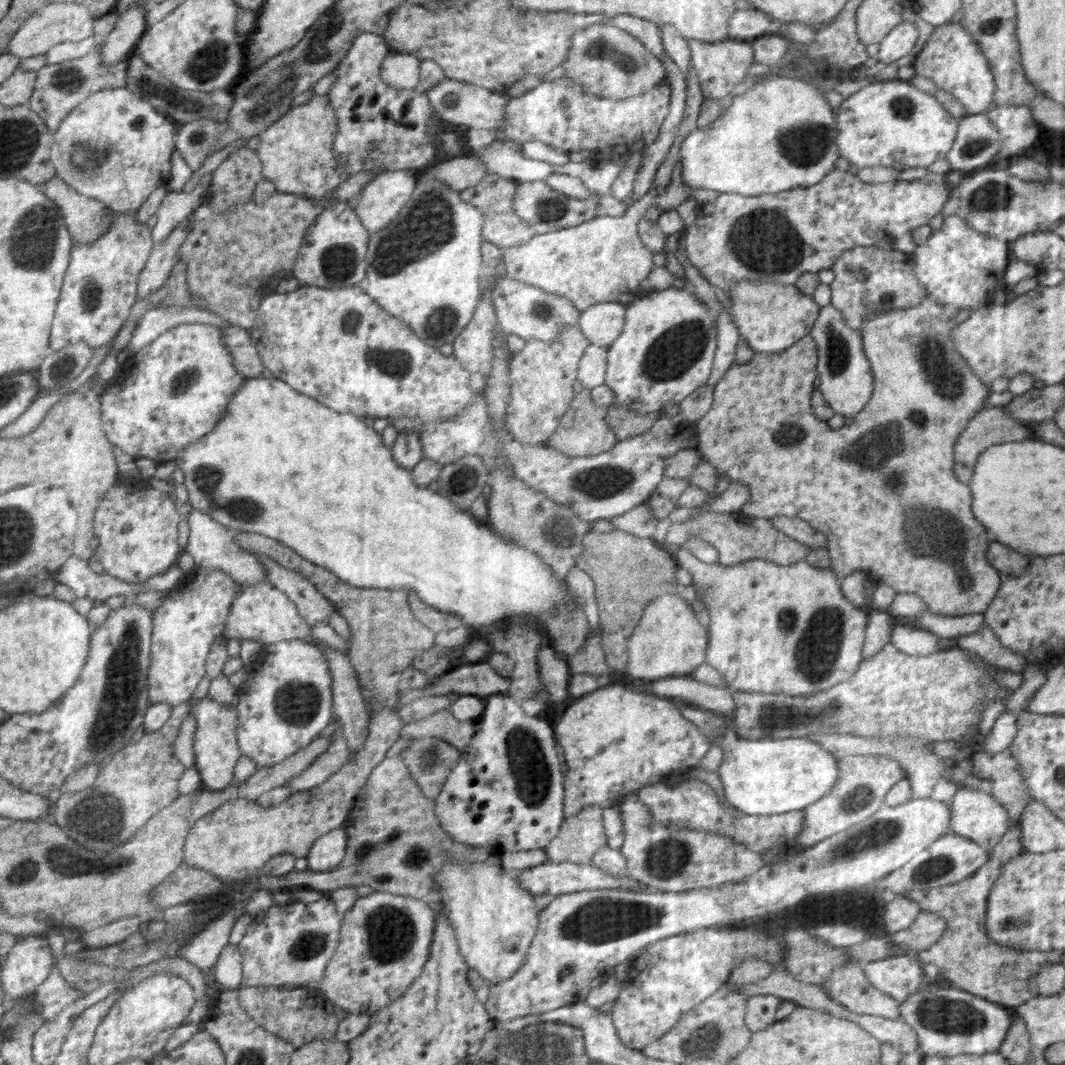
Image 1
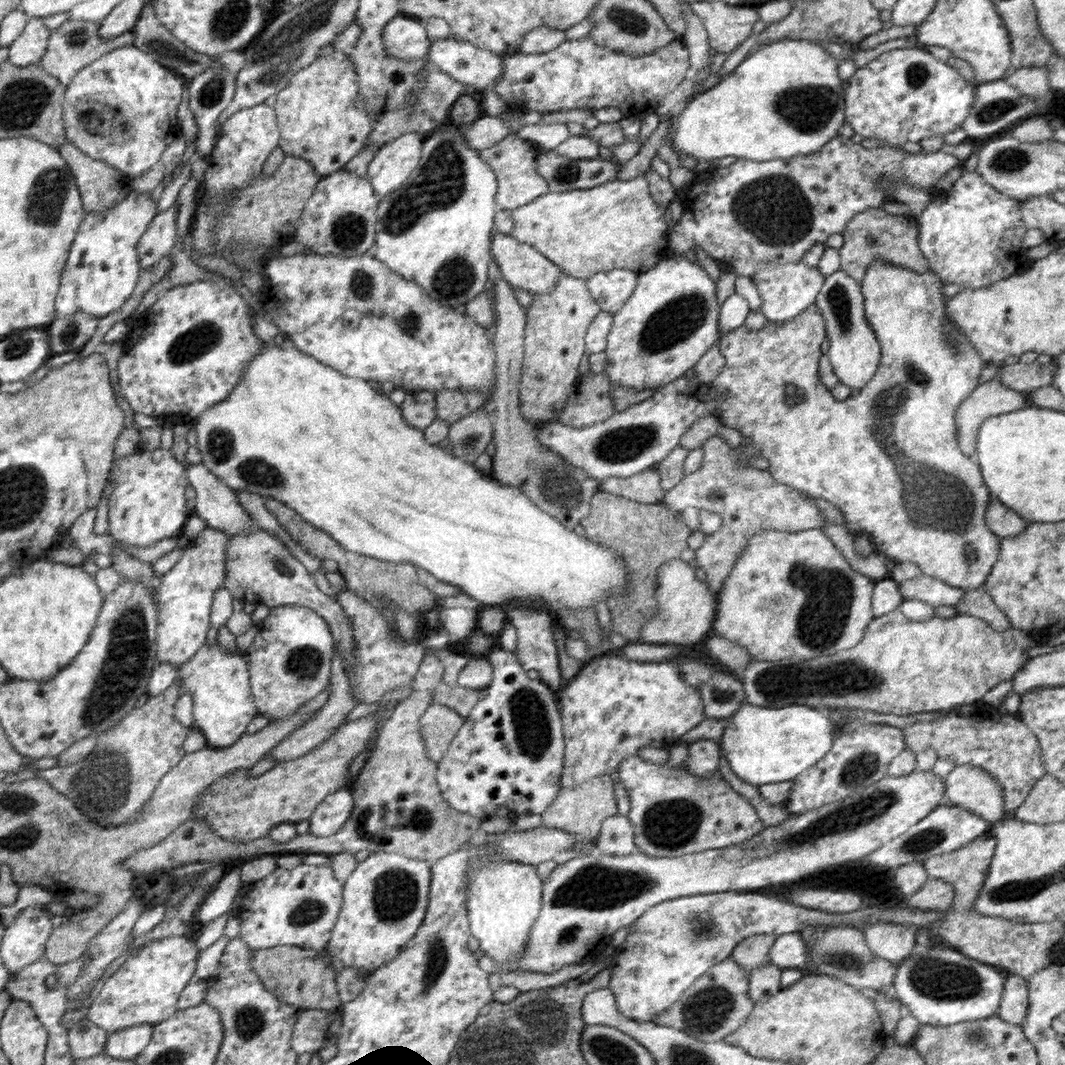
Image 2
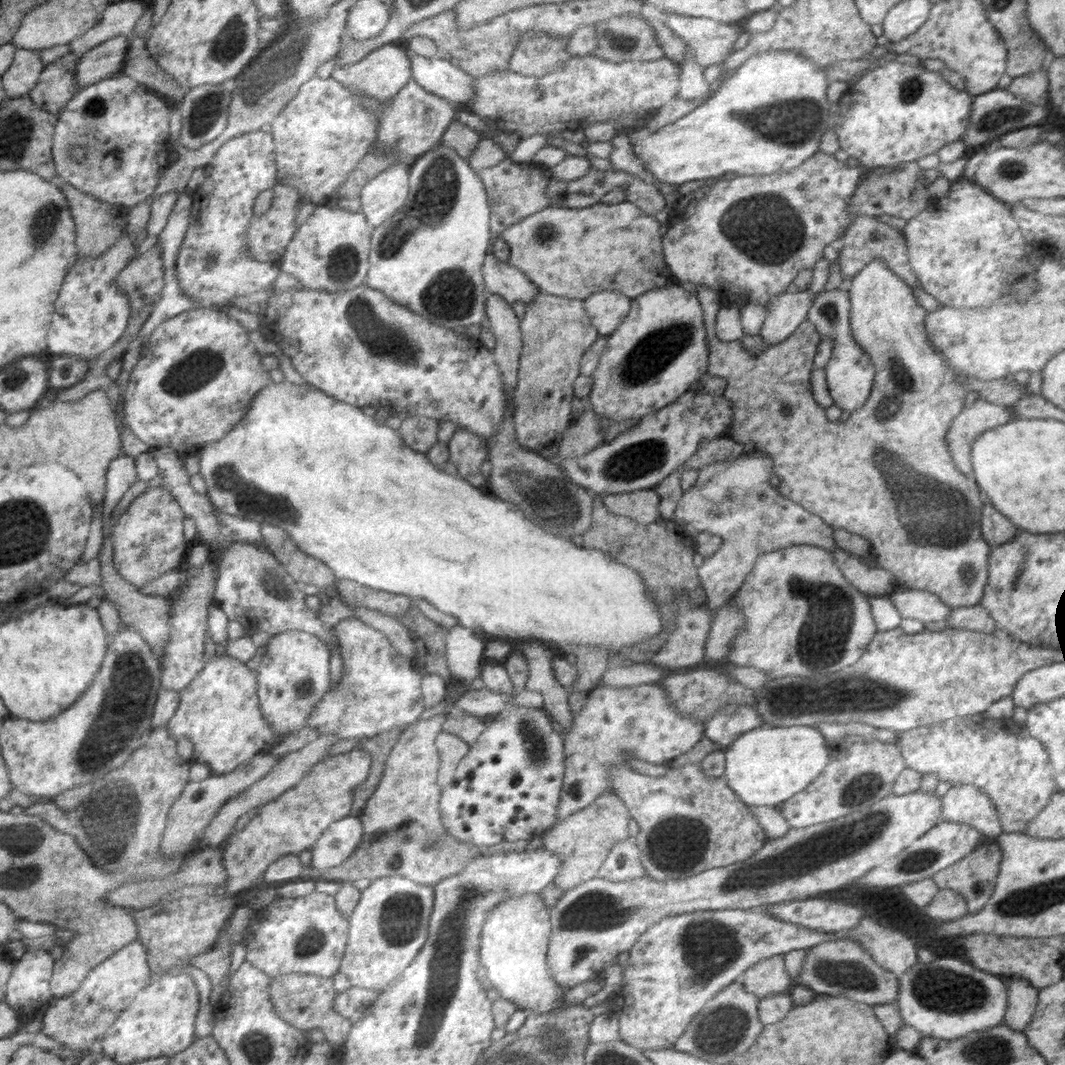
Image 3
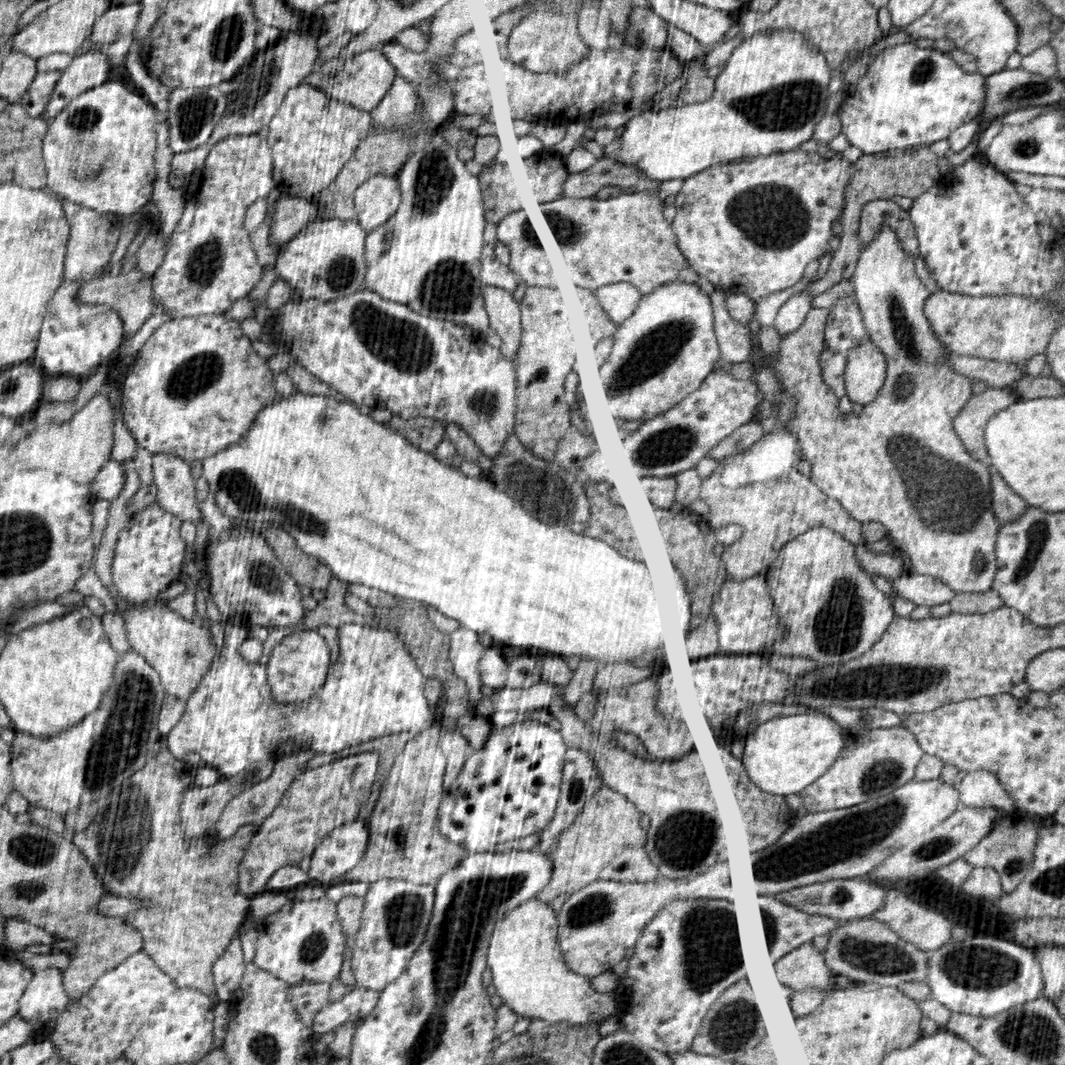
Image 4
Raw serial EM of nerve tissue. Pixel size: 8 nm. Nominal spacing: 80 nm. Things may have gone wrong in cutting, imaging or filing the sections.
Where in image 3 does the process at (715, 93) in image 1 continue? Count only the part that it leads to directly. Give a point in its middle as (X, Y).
(712, 42)

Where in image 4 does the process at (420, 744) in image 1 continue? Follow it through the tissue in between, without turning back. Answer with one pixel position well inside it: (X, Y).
(458, 751)

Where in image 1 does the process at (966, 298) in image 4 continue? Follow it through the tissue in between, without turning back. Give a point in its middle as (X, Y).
(1040, 333)

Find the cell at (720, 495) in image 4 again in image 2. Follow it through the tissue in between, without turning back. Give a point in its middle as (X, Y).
(748, 500)

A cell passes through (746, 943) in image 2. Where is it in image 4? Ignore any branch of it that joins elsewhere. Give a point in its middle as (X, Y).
(805, 969)

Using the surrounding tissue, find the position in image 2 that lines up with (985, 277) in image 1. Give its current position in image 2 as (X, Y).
(996, 245)

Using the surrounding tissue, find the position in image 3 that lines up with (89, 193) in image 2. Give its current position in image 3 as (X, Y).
(83, 225)

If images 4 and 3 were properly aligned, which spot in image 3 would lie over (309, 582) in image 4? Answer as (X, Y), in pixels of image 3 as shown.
(304, 580)

